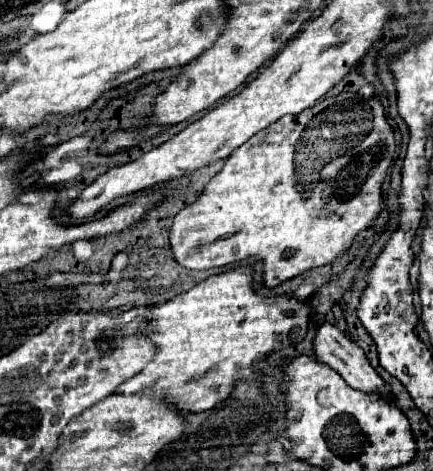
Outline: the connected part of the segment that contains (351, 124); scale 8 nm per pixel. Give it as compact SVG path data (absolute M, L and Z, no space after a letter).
M341 92L339 96L333 96L329 100L319 100L315 106L303 110L301 114L297 116L283 116L279 118L277 122L273 122L271 126L267 126L265 130L257 132L249 142L245 142L243 146L239 146L229 158L227 158L227 164L223 166L223 170L211 178L211 182L205 186L201 198L183 208L175 220L173 220L173 226L171 226L171 248L173 248L173 254L175 254L175 260L189 268L189 270L205 270L205 268L215 268L215 266L225 266L225 264L233 264L233 262L239 262L239 260L245 260L249 256L259 256L263 258L265 266L263 266L263 280L269 288L281 284L283 280L289 280L301 272L307 272L311 268L319 268L319 266L325 266L329 262L333 262L335 258L343 256L355 236L361 232L361 230L367 230L371 226L371 222L379 216L381 208L383 208L383 196L381 196L381 184L383 184L383 178L389 170L389 166L393 164L393 154L395 154L395 132L393 128L389 126L387 122L387 116L385 116L385 110L383 110L383 104L377 100L377 98L365 98L365 96L359 96L355 92Z

